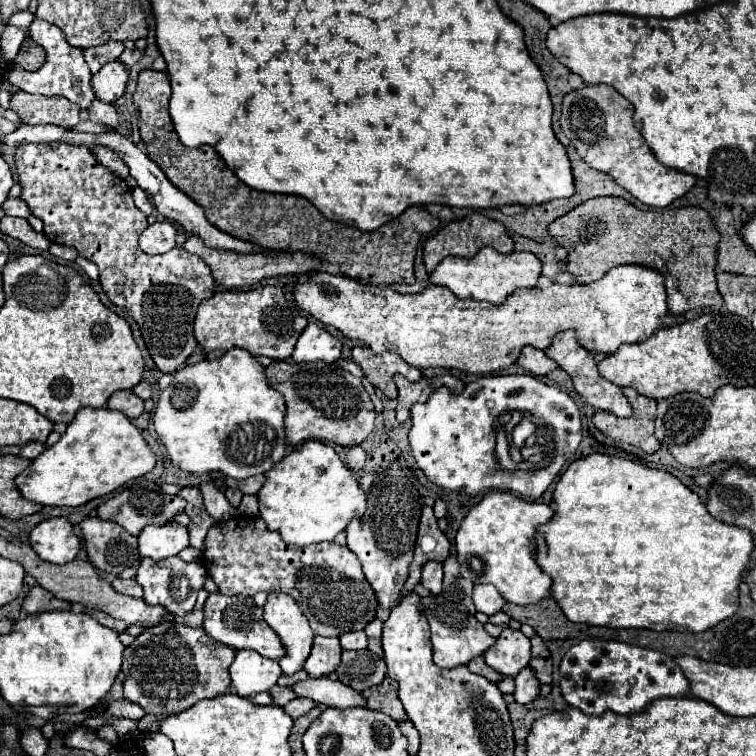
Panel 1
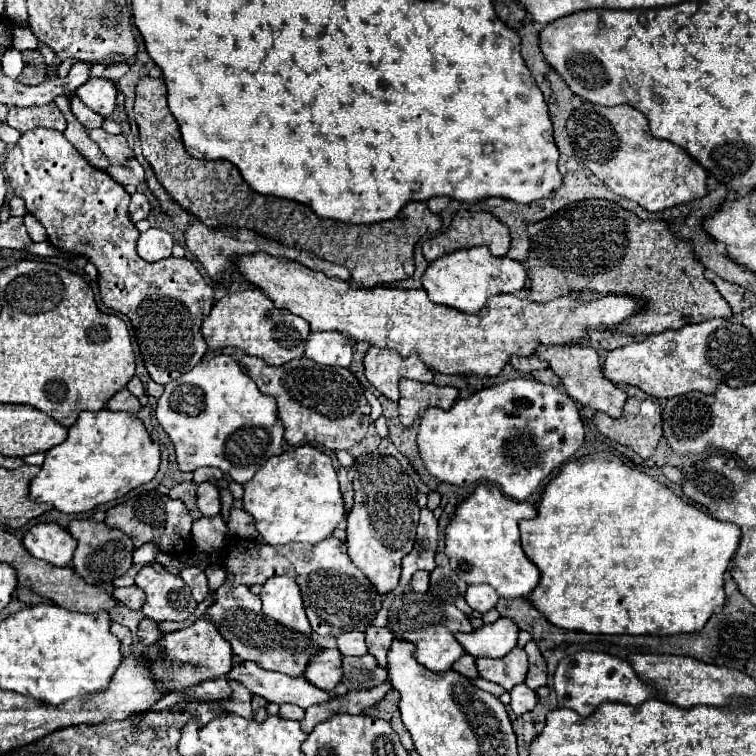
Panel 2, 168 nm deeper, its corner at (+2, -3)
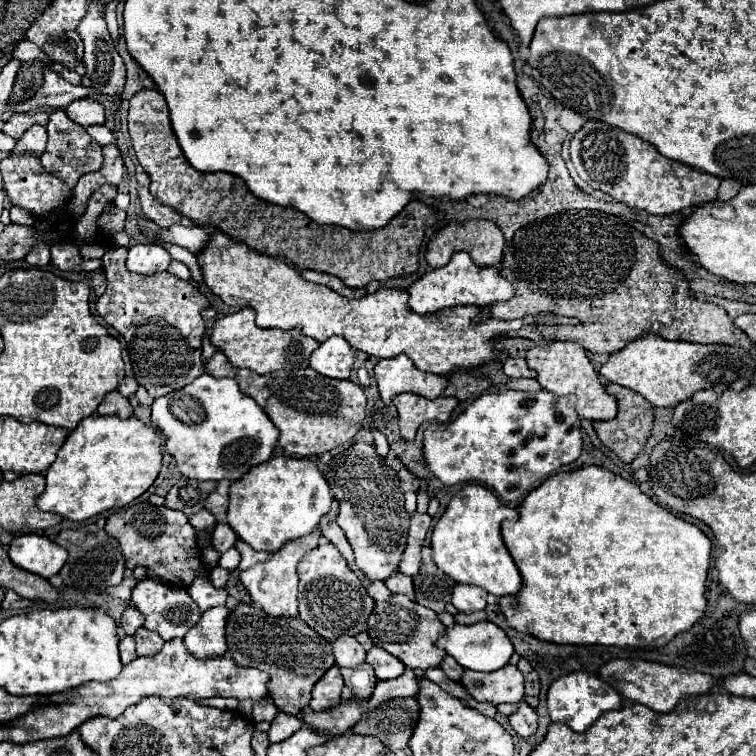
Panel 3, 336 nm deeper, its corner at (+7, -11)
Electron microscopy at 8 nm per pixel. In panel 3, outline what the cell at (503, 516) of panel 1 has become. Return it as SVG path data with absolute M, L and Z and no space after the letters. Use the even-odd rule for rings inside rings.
M465 484L451 498L445 514L433 528L431 550L435 564L455 582L481 586L497 598L517 594L521 588L521 574L501 538L501 522L517 518L517 510L499 502L491 490L479 484Z

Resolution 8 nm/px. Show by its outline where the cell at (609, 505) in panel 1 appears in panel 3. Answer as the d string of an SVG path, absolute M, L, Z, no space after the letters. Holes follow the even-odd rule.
M587 466L579 468L573 472L557 472L555 476L549 476L537 490L531 490L521 506L519 506L519 520L517 522L503 522L501 524L501 536L503 542L513 556L519 572L521 572L521 590L511 596L497 598L497 604L507 620L507 624L517 630L531 634L543 642L555 642L555 644L577 644L577 646L587 646L587 644L598 644L603 646L619 646L619 648L657 648L667 644L673 636L679 632L687 632L705 612L707 600L705 600L705 590L707 590L707 570L709 570L709 560L711 560L711 540L693 524L673 516L669 510L661 508L655 504L647 494L639 490L637 484L615 476L613 472L599 468L599 466Z

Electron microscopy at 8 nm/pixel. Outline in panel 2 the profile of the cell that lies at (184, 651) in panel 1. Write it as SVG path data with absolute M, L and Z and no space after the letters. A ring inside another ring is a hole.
M198 618L192 626L168 632L156 640L156 644L142 650L142 660L148 664L148 672L154 676L156 692L184 692L206 680L226 676L232 670L232 648L230 644L212 628L208 618Z

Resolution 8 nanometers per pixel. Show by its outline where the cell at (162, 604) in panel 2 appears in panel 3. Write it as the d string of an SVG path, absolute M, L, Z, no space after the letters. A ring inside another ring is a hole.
M143 578L135 588L133 588L133 606L145 616L145 628L157 632L163 640L173 640L173 638L183 638L193 624L199 622L201 610L193 602L193 598L187 594L185 588L173 586L173 584L161 584L151 578Z

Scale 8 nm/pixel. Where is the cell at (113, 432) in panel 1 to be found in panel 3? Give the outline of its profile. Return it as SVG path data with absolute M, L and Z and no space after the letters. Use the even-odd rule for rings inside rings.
M117 416L83 418L67 436L57 452L57 460L49 466L45 492L37 498L37 506L69 520L87 520L111 508L123 508L139 498L159 476L161 470L161 438L137 420Z

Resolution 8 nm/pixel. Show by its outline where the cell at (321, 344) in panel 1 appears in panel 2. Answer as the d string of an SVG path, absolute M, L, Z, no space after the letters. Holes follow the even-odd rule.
M310 332L304 356L326 366L344 366L352 362L352 346L340 332Z

